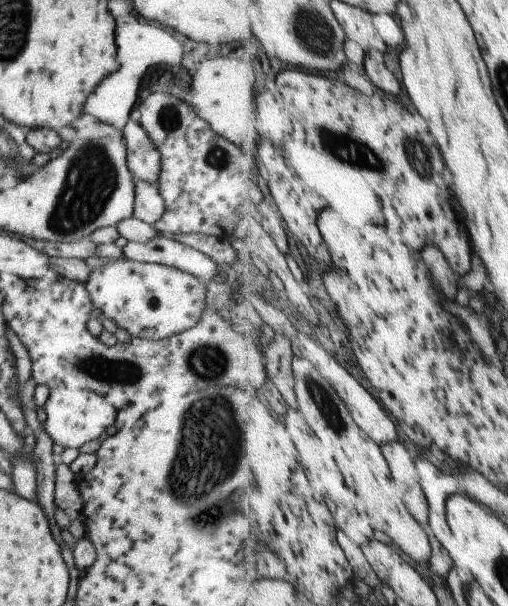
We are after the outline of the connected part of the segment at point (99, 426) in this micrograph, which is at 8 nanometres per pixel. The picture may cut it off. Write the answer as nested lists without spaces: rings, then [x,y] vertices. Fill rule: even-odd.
[[[50,387],[50,394],[45,402],[46,433],[50,435],[53,443],[68,447],[82,447],[88,441],[101,440],[108,434],[115,423],[116,407],[102,395],[80,387]]]

